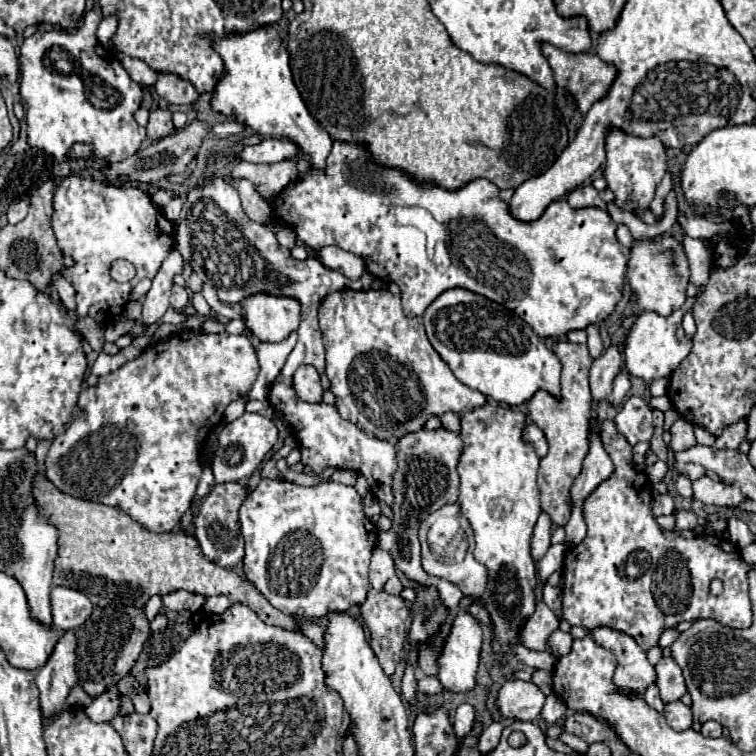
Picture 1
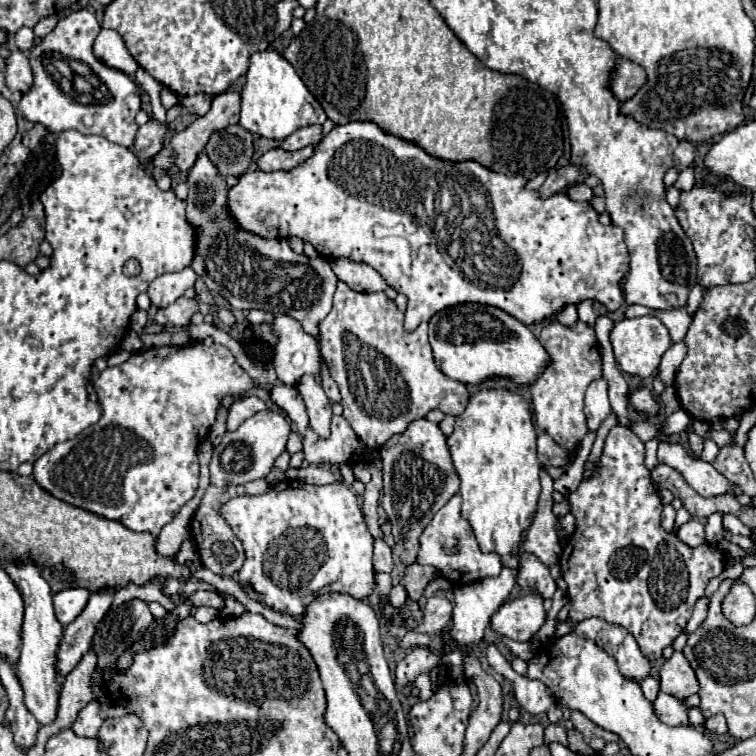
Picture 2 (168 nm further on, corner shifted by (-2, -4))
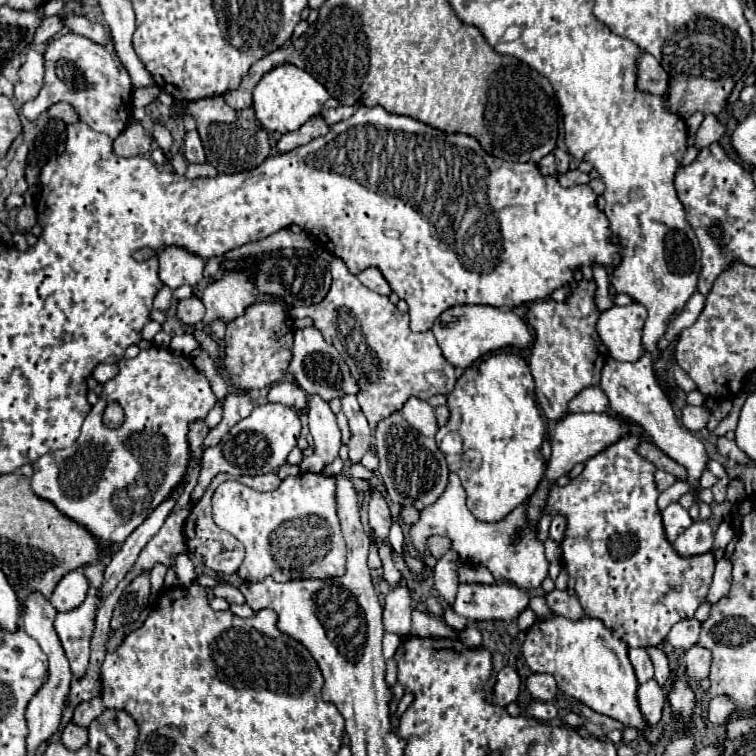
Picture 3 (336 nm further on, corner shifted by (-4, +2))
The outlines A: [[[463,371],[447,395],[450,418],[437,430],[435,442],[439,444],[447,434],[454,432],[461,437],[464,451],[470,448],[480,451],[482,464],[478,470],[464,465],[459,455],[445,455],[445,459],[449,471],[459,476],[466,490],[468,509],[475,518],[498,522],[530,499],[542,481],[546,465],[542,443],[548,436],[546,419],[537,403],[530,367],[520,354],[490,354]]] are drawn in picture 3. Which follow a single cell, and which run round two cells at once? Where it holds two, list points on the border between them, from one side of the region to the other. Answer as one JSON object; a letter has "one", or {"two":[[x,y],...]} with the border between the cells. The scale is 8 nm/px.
{"A":"one"}

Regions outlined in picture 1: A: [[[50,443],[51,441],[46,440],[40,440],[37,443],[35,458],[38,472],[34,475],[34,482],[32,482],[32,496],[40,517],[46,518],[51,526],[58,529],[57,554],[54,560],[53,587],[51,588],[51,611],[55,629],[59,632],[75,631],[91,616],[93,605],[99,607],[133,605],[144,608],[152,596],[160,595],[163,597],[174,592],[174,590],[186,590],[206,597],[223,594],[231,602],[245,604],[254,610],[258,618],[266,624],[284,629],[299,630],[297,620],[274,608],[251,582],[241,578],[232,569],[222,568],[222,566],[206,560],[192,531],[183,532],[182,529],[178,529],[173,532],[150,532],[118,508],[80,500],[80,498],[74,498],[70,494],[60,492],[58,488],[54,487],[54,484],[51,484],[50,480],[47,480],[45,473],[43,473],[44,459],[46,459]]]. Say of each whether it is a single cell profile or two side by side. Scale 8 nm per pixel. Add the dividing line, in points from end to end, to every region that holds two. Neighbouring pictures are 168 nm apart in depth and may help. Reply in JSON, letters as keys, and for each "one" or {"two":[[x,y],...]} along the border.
{"A":{"two":[[53,586],[66,585],[73,589],[78,589],[92,605]]}}

